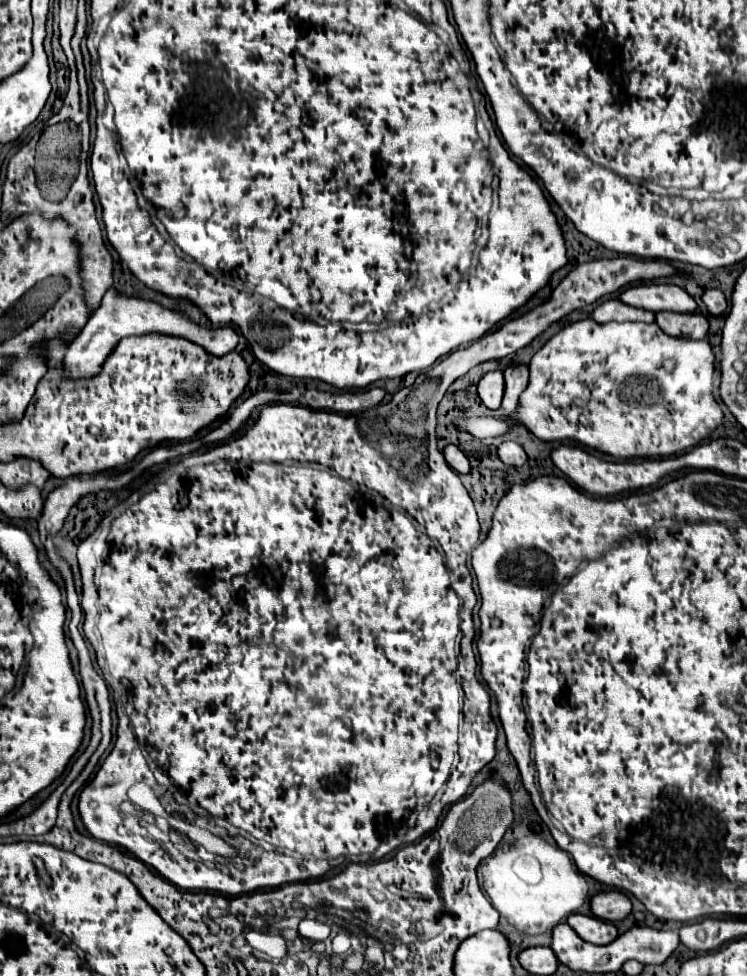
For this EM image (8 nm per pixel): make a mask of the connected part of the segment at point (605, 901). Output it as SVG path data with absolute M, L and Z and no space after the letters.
M605 890L591 898L591 912L601 920L617 922L631 912L631 900L619 890Z

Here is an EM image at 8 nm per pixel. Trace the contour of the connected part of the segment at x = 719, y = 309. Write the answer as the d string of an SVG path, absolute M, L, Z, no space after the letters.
M707 290L707 292L703 294L703 302L705 302L707 310L709 310L711 314L715 314L715 316L723 314L725 308L727 308L727 300L725 300L725 294L723 294L721 290Z

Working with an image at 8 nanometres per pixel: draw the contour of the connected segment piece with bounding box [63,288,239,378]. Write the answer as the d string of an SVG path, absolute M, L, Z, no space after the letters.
M109 288L99 304L99 308L93 312L85 328L75 336L75 340L69 344L69 350L65 354L65 374L69 378L81 378L81 376L93 376L101 372L101 364L105 362L105 356L117 346L117 342L125 336L143 336L151 332L165 332L173 336L183 336L199 346L203 346L213 356L223 356L231 350L235 350L239 336L233 328L205 328L201 324L195 324L189 316L183 312L175 312L169 308L163 308L161 304L153 300L133 298L117 292L115 288Z

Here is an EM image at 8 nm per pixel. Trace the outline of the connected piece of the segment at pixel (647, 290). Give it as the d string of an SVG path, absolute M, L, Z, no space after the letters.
M673 284L631 286L619 296L619 300L651 312L693 312L697 308L693 296Z

